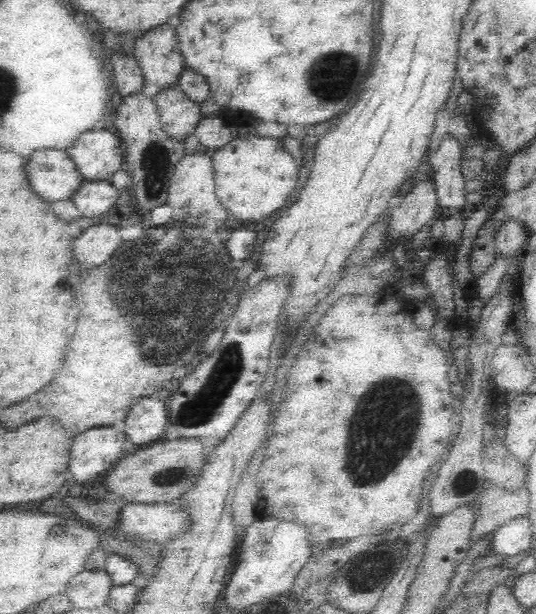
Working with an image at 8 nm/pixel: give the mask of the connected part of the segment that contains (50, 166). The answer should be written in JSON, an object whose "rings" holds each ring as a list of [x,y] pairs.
{"rings":[[[37,150],[29,156],[25,174],[31,190],[45,200],[71,198],[84,181],[70,156],[61,150]]]}

